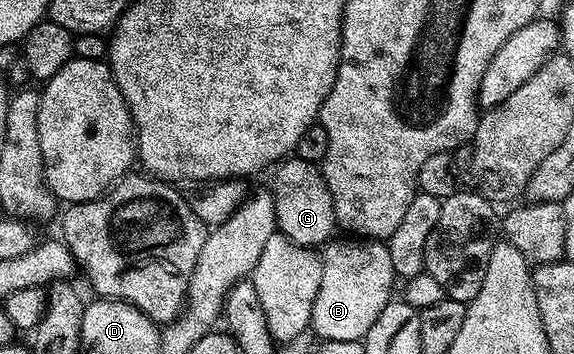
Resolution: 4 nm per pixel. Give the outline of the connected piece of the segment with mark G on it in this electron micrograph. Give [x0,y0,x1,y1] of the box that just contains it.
[274,155,338,247]

